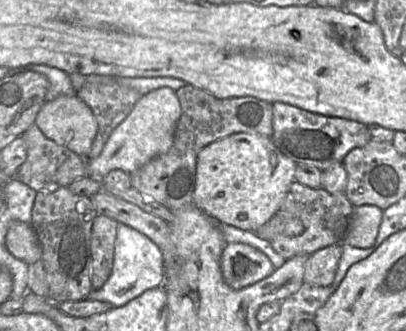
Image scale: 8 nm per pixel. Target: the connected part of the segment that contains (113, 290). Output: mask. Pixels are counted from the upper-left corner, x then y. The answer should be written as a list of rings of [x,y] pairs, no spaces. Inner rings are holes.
[[[119,223],[115,240],[112,273],[102,288],[91,290],[87,300],[108,302],[113,307],[121,307],[145,291],[162,286],[163,282],[163,258],[159,247],[144,234]]]

